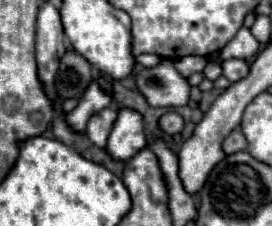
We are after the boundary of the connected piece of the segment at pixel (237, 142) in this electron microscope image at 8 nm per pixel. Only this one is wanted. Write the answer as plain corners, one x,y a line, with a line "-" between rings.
234,128
234,130
230,132
230,136
224,140
222,148
224,148
224,152
226,152
226,154
234,154
234,152
246,150
246,148
248,148
248,142
246,142
246,138
244,138
242,130
240,130
240,128

